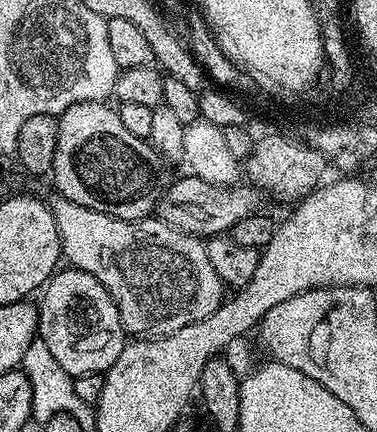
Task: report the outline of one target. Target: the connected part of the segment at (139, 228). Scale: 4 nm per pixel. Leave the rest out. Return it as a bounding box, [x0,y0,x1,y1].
[50,195,226,338]

